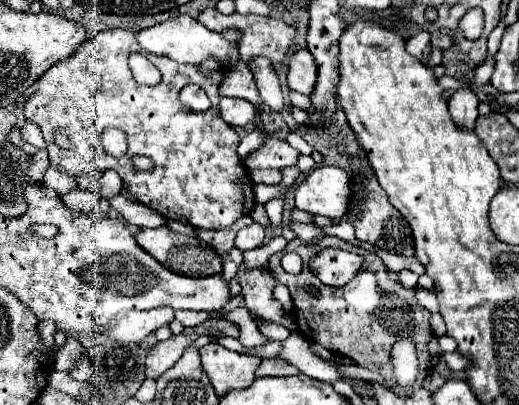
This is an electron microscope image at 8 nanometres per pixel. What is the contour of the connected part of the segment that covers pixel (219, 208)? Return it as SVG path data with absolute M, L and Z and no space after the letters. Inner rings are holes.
M103 29L95 33L93 37L89 37L83 43L83 47L79 47L71 57L49 67L27 89L25 115L27 120L35 121L39 125L45 142L49 142L51 147L55 144L60 146L59 151L47 151L47 153L49 153L49 161L57 165L59 169L63 169L65 173L75 177L75 175L87 175L93 171L115 169L121 175L123 183L127 185L129 195L135 201L161 213L165 219L189 223L195 229L225 229L225 227L231 227L239 217L251 213L251 209L255 207L255 193L253 193L251 179L247 179L247 169L237 157L239 133L231 125L227 125L223 117L219 115L217 87L221 81L221 73L223 73L223 67L215 65L215 61L207 61L195 67L195 65L179 65L167 57L151 55L139 47L139 43L135 41L135 31L131 29ZM133 51L143 53L161 71L159 85L147 87L147 85L139 85L133 79L133 73L127 65L127 57ZM189 83L197 83L205 89L205 93L211 99L211 109L199 113L199 111L189 111L179 103L179 91ZM107 127L121 129L127 135L125 155L113 157L105 153L101 145L101 133ZM133 155L151 157L155 163L153 171L135 173L131 163Z

